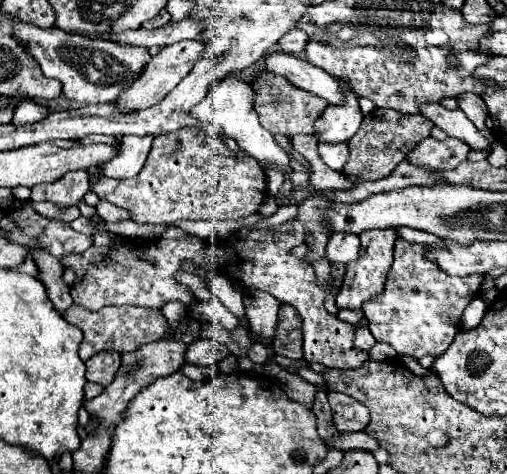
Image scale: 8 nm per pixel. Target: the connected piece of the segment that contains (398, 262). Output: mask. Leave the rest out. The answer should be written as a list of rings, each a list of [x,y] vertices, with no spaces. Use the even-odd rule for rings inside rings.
[[[399,239],[393,249],[393,265],[389,269],[383,295],[363,303],[369,331],[377,341],[389,343],[401,355],[441,355],[459,333],[463,309],[481,289],[481,275],[449,277],[425,257],[425,247]]]

